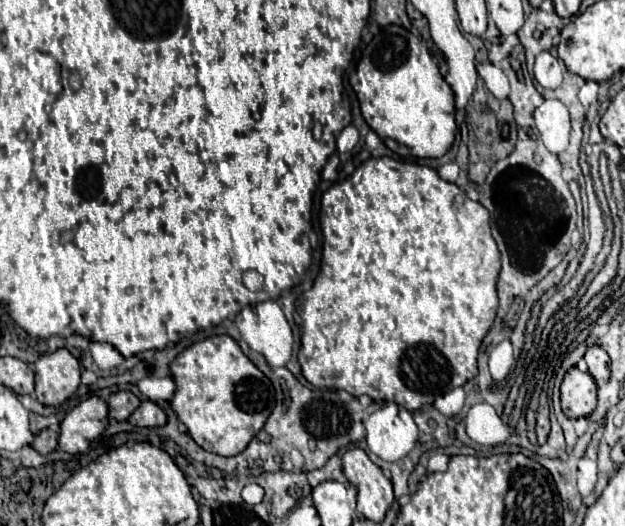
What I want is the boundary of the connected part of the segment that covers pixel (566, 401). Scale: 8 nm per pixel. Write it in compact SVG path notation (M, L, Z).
M572 366L560 386L560 400L562 400L562 412L568 418L580 418L590 416L596 406L596 382L590 378L588 370L580 370L578 366Z

